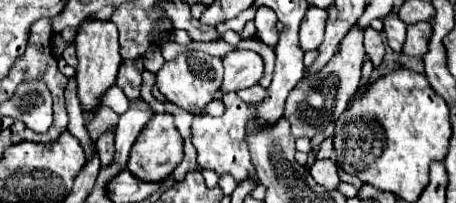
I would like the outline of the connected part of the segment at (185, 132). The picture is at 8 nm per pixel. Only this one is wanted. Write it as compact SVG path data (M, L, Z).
M154 84L152 93L154 97L165 105L165 110L174 116L174 124L183 139L191 137L191 124L193 115L185 112L175 104L170 103L167 98L161 94Z

